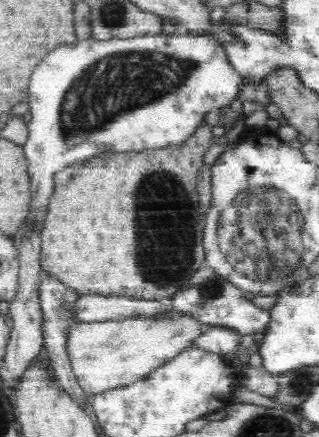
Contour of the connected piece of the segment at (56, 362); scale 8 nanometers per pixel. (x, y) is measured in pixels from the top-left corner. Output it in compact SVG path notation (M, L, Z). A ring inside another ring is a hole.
M49 275L43 276L39 284L39 302L41 302L41 312L43 312L41 334L43 334L43 346L45 347L47 358L51 358L51 372L55 374L55 380L59 382L61 389L66 390L75 401L81 401L82 405L86 405L87 409L91 409L91 417L95 419L91 406L93 395L88 394L79 386L67 353L68 330L79 323L76 317L72 315L78 299L80 299L80 294L76 289L61 283L57 278L51 278Z

